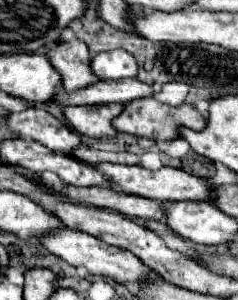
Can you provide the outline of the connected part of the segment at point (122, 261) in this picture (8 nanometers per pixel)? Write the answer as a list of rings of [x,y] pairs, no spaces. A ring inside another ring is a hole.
[[[60,228],[54,230],[46,236],[42,236],[38,240],[50,254],[66,260],[68,264],[76,266],[76,268],[84,268],[90,274],[98,274],[98,276],[108,276],[114,278],[120,284],[128,284],[128,282],[140,282],[140,278],[160,278],[156,272],[148,270],[138,258],[134,258],[134,254],[130,254],[124,248],[116,248],[110,246],[106,242],[100,242],[98,238],[92,238],[90,234],[78,232],[78,230],[70,230],[70,228]]]

